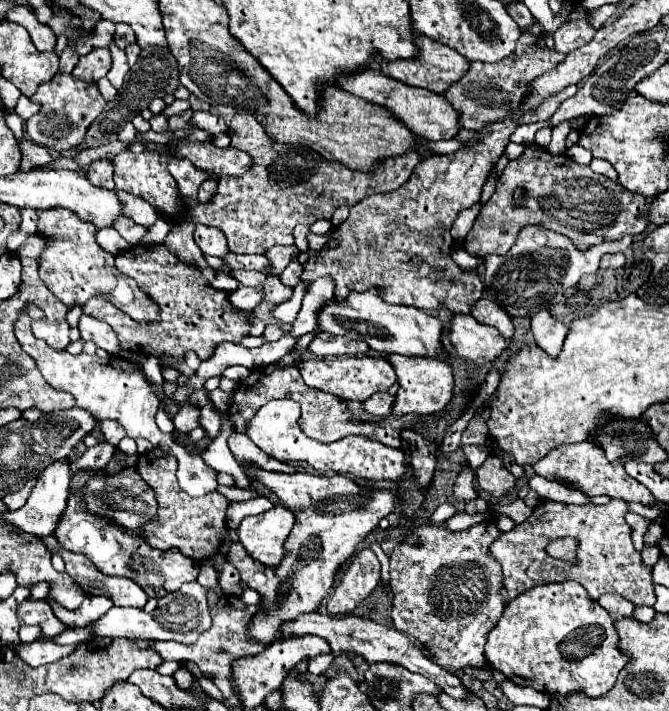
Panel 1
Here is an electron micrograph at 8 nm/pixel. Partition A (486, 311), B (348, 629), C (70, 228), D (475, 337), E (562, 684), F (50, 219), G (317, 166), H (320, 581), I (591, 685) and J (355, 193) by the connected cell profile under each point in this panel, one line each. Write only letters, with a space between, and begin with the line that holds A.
A
B
C F
D
E I
G J
H

